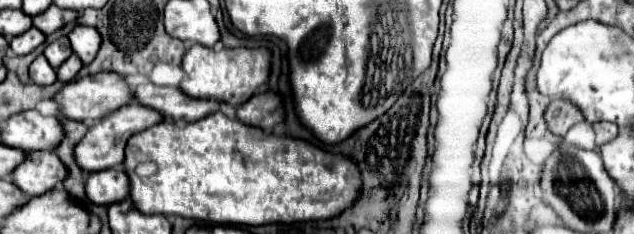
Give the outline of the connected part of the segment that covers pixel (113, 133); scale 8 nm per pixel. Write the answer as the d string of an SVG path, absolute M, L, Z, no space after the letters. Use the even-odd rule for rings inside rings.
M126 104L118 110L114 110L112 114L104 116L98 124L94 124L92 128L88 128L88 132L84 134L84 138L74 146L74 158L76 158L76 164L86 170L86 172L98 172L98 170L106 170L106 168L112 168L112 166L118 166L122 164L124 160L124 146L128 142L128 138L134 134L134 132L140 132L148 126L154 126L162 122L160 116L156 116L156 112L152 112L150 108L144 108L140 104Z

